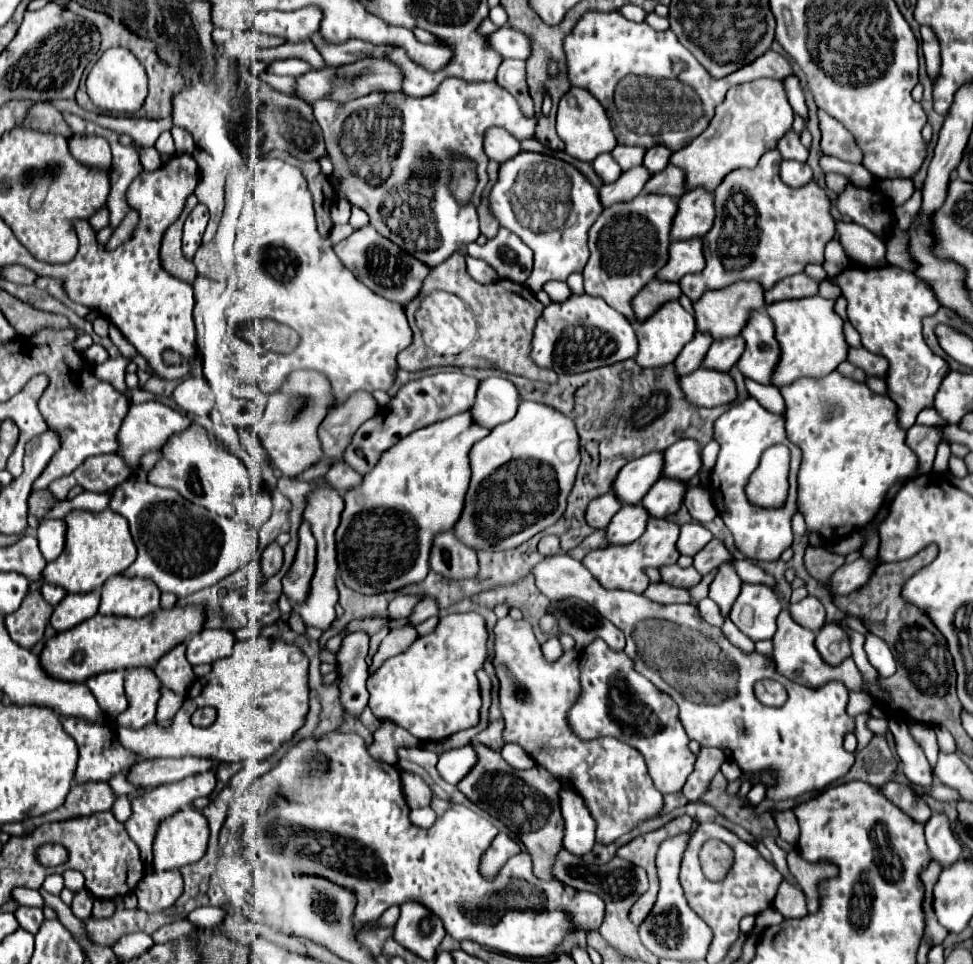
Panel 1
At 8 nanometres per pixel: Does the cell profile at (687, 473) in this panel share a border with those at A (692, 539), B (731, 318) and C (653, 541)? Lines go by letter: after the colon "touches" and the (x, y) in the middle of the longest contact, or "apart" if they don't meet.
A: apart
B: apart
C: apart

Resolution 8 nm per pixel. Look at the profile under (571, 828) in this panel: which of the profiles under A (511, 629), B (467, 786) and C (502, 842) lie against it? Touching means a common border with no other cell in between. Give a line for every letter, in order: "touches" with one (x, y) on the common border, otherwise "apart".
A: touches (590, 813)
B: touches (563, 819)
C: apart

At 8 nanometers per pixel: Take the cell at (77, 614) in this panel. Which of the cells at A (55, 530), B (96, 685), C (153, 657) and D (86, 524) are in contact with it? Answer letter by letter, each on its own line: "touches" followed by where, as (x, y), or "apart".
A: apart
B: apart
C: touches (78, 624)
D: touches (85, 591)

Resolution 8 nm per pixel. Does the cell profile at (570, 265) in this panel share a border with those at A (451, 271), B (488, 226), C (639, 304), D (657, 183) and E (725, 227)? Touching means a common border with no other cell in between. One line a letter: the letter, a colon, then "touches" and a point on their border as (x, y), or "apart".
A: touches (529, 288)
B: touches (495, 218)
C: apart
D: apart
E: apart

